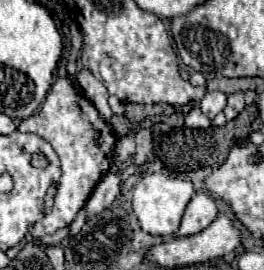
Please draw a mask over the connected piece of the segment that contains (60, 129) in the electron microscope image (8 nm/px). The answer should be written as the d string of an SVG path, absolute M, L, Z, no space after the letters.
M68 77L58 79L52 85L42 109L36 115L24 119L18 125L18 131L40 135L54 147L56 155L60 157L62 175L60 175L54 207L52 207L50 215L36 221L36 225L30 229L32 237L40 239L48 233L68 227L74 221L76 213L86 203L86 199L90 197L96 183L108 173L112 159L114 159L112 151L116 145L116 137L114 137L110 125L98 117L98 111L92 105L92 101L88 97L84 97L82 93L76 93L76 87Z

